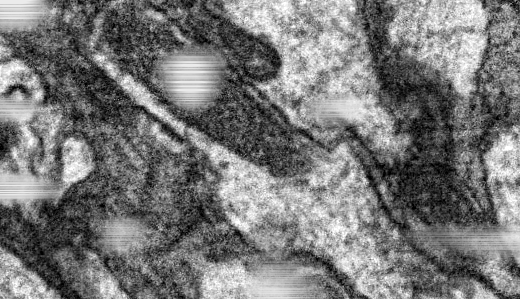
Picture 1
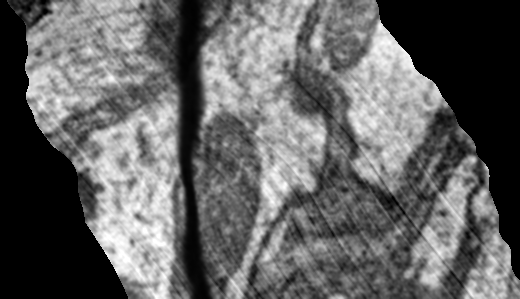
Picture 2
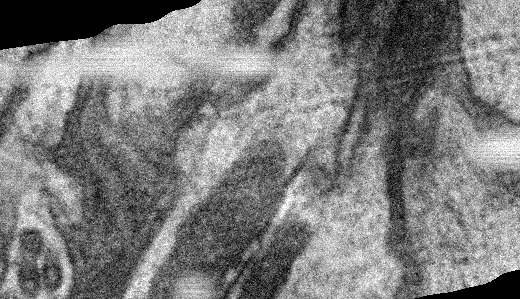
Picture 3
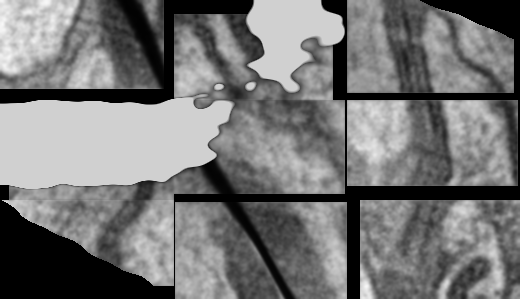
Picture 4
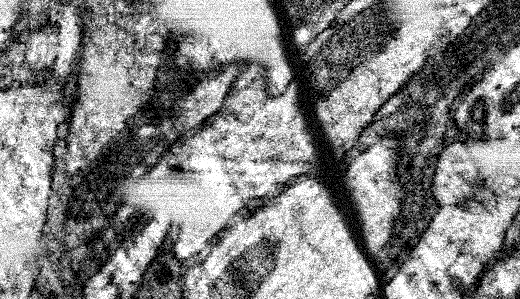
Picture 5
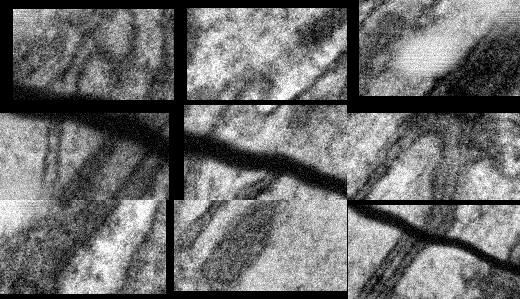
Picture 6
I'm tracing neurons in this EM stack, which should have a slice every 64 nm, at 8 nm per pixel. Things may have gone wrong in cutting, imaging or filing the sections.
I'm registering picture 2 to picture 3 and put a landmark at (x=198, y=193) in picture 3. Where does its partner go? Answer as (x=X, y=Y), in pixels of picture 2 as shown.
(x=258, y=225)

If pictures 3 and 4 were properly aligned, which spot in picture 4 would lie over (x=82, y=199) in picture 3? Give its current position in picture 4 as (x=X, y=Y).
(x=432, y=223)

